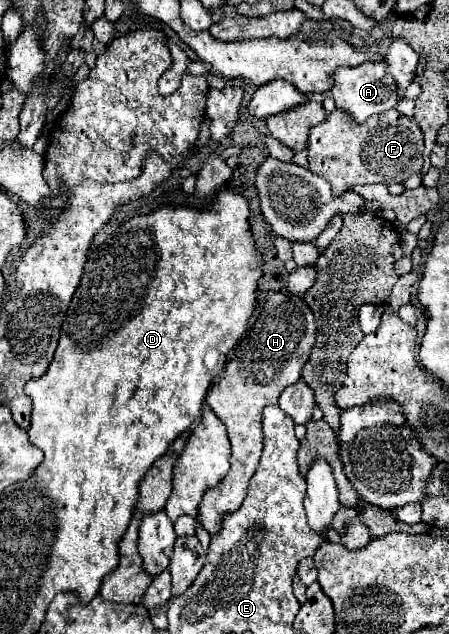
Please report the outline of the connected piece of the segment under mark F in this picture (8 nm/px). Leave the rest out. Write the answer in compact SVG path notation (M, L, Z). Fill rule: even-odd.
M396 108L368 118L364 124L352 122L348 114L334 110L328 118L310 128L308 138L308 160L310 170L324 176L332 184L332 192L340 196L358 184L392 184L404 182L422 168L424 138L416 122L406 118Z

